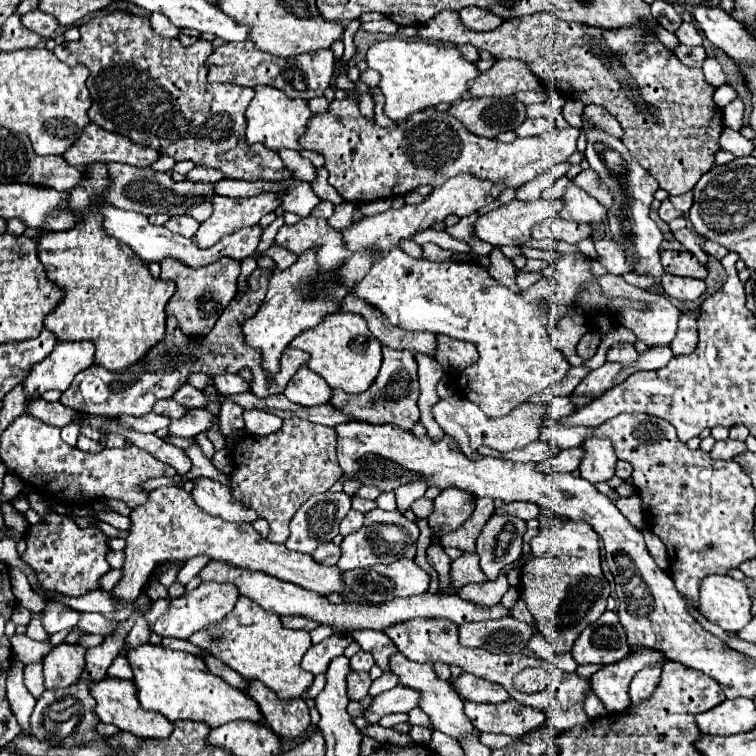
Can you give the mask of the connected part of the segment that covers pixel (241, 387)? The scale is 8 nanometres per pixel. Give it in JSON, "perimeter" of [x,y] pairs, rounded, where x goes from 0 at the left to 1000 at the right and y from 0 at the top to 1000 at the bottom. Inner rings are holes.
{"perimeter":[[[291,495],[283,500],[283,505],[286,505],[288,519],[296,524],[307,524],[307,521],[317,521],[317,519],[331,516],[331,508],[315,495]]]}

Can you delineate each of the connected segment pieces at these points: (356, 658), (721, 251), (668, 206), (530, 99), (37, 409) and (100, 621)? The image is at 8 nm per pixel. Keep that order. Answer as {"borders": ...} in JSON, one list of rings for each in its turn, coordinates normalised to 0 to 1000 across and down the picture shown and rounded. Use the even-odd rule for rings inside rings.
{"borders":[[[[474,862],[474,865],[468,865],[466,870],[463,870],[463,884],[466,886],[471,886],[471,889],[487,889],[489,884],[495,881],[495,870],[492,870],[492,865],[487,865],[487,862]]],[[[934,317],[931,320],[931,333],[939,336],[939,339],[944,339],[944,341],[950,341],[950,344],[955,344],[963,336],[963,331],[958,325],[952,325],[952,323],[942,320],[942,317]]],[[[881,262],[881,265],[876,267],[873,278],[870,278],[870,286],[873,286],[878,294],[886,294],[886,291],[892,291],[892,288],[902,286],[902,280],[897,280],[897,278],[889,272],[889,267]]],[[[685,122],[683,130],[698,140],[698,138],[720,135],[720,132],[722,132],[722,124],[720,124],[720,122]]],[[[56,526],[42,529],[37,534],[37,548],[42,548],[45,553],[50,553],[50,556],[66,561],[66,563],[77,563],[77,566],[85,566],[101,550],[101,545],[90,542],[90,537],[85,537],[79,532],[69,534],[69,532],[61,532]]],[[[104,810],[104,821],[102,828],[111,831],[111,836],[116,839],[135,839],[135,841],[148,841],[156,831],[156,823],[140,823],[140,817],[135,817],[132,812]]]]}

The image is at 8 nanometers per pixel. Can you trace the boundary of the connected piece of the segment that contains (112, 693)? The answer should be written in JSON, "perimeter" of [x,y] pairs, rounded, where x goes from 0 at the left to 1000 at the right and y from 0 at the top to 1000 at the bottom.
{"perimeter":[[[138,897],[132,902],[122,905],[122,921],[127,923],[127,944],[135,955],[140,958],[151,958],[164,968],[175,968],[183,976],[222,976],[230,966],[230,958],[222,955],[222,950],[217,950],[209,942],[201,939],[190,939],[180,923],[180,907],[175,899],[156,899],[156,897]]]}

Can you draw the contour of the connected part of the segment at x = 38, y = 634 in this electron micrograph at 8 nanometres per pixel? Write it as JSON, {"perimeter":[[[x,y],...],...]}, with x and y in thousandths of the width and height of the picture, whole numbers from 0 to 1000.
{"perimeter":[[[48,812],[45,817],[42,817],[42,823],[37,825],[37,831],[34,831],[34,839],[42,844],[42,847],[50,847],[50,849],[61,849],[66,841],[58,836],[58,831],[56,831],[56,823],[53,823],[53,812]]]}

